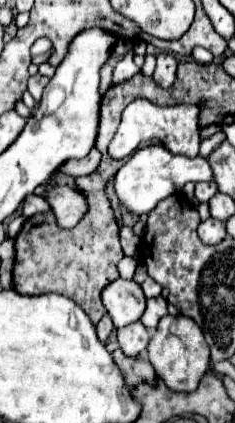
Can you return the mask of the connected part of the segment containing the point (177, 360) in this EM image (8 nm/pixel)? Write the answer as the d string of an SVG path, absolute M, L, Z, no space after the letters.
M167 315L159 321L151 341L149 341L149 363L153 365L159 379L173 391L193 391L197 389L201 377L209 367L209 345L195 321L189 321L185 315Z

